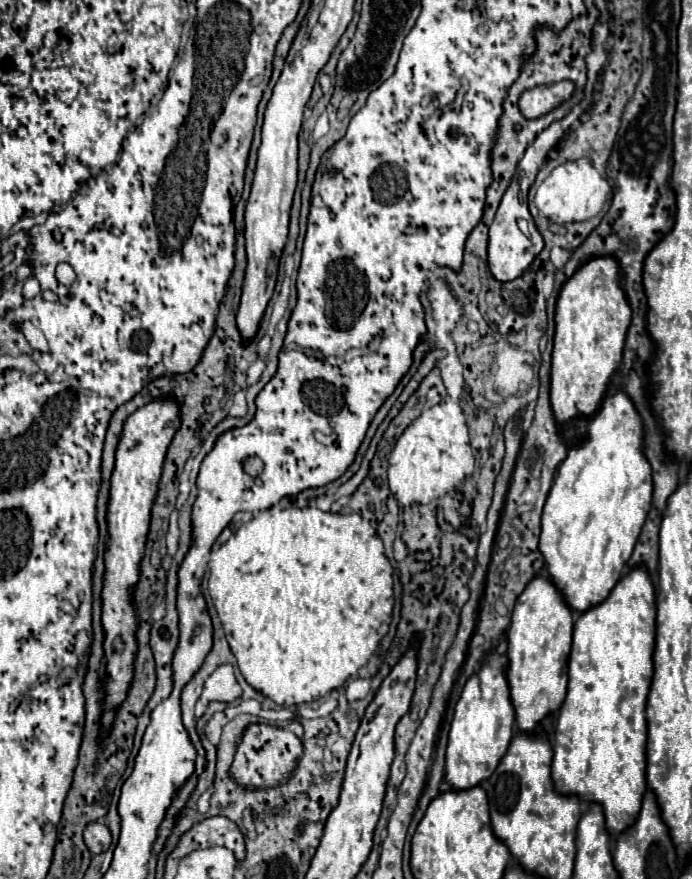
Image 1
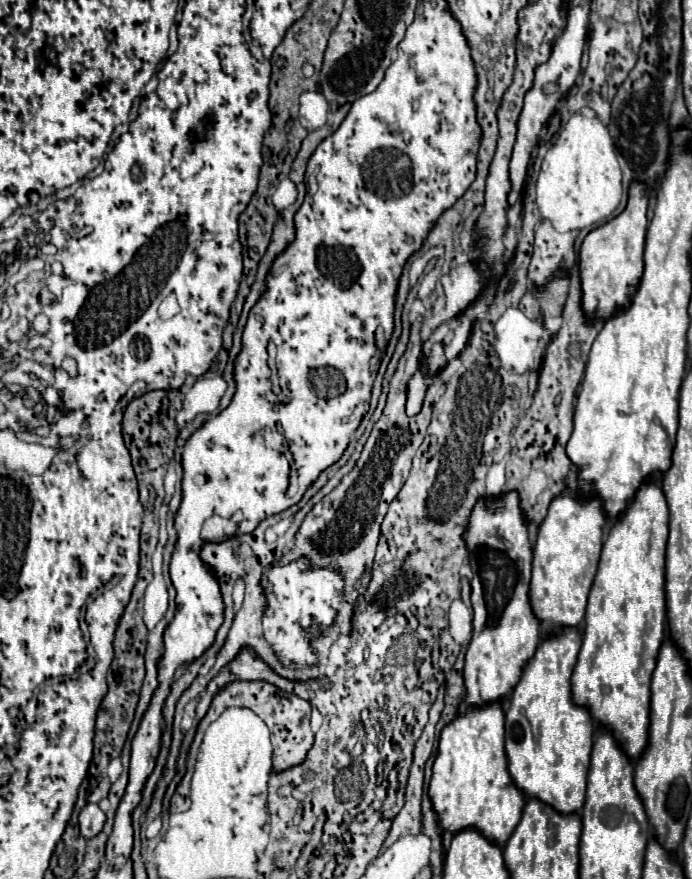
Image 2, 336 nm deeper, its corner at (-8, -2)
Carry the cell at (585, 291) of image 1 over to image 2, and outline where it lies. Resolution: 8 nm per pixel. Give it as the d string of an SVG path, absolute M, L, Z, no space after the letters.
M634 180L630 184L628 204L622 210L622 214L618 214L604 226L594 228L584 238L580 248L580 280L582 280L582 292L584 292L582 308L590 320L606 320L608 316L612 316L612 308L616 308L616 304L624 304L624 300L628 300L628 288L632 288L632 284L640 280L640 272L644 270L644 236L648 228L648 204L650 204L648 186L644 182Z

